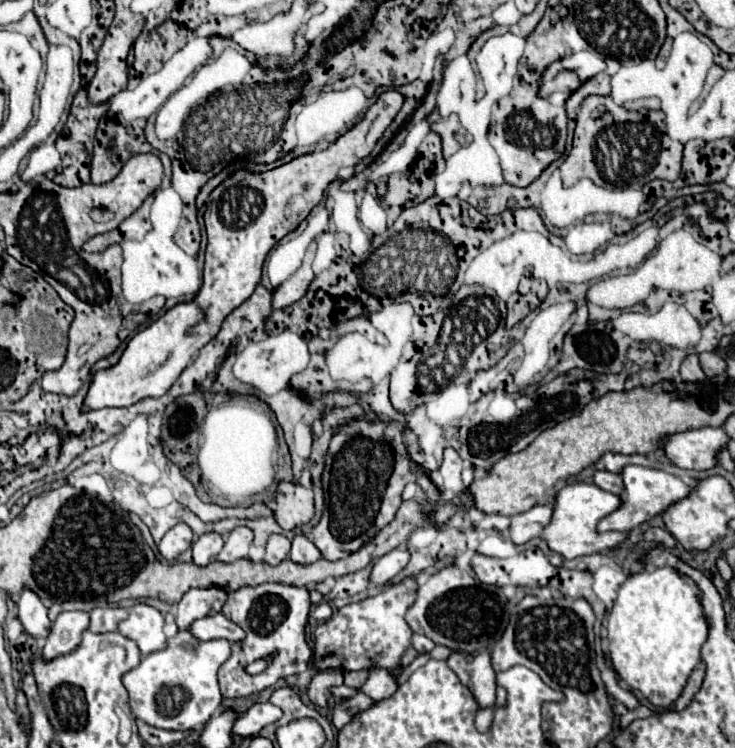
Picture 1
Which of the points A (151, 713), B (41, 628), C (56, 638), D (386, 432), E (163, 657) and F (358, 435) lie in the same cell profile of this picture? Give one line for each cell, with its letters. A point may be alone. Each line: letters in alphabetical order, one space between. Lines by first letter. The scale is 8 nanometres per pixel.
A E
B
C
D F

